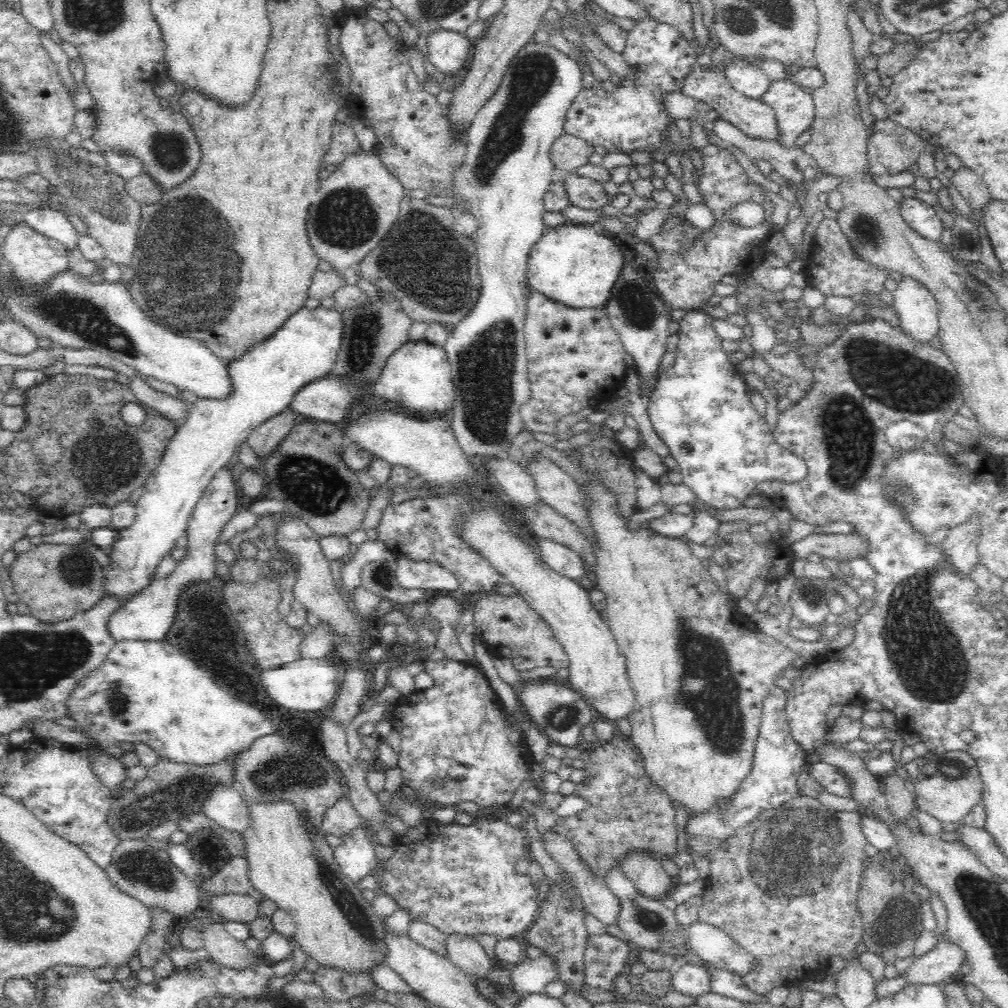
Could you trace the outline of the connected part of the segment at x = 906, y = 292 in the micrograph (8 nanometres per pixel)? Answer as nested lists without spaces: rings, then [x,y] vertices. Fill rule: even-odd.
[[[904,276],[893,296],[892,308],[899,317],[900,328],[918,340],[930,341],[938,334],[937,302],[924,284]]]

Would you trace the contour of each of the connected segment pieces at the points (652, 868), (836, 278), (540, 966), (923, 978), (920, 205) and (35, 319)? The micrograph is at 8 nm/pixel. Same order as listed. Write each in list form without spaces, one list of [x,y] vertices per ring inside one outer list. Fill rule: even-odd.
[[[648,855],[628,859],[622,871],[638,894],[650,900],[660,901],[673,892],[670,889],[672,878],[662,869],[662,863],[648,858]]]
[[[824,218],[819,224],[818,240],[813,246],[812,258],[805,264],[805,278],[808,286],[816,288],[825,297],[838,296],[840,298],[852,298],[854,295],[868,291],[872,295],[878,295],[883,289],[889,274],[882,268],[876,266],[854,249],[850,238],[844,235],[838,220]]]
[[[542,954],[535,959],[525,958],[506,968],[512,982],[512,993],[514,993],[516,1006],[522,996],[545,992],[547,984],[557,980],[552,959],[544,958]]]
[[[942,939],[929,952],[919,957],[907,969],[910,984],[938,985],[946,981],[958,980],[961,969],[968,962],[966,951],[948,939]]]
[[[915,196],[903,198],[899,203],[901,219],[906,226],[912,228],[921,238],[940,241],[943,232],[943,222],[935,214],[932,206],[918,200]]]
[[[2,261],[2,286],[1,291],[7,298],[7,307],[2,308],[9,318],[27,326],[37,337],[49,337],[55,344],[72,348],[90,348],[100,353],[105,353],[111,358],[124,362],[127,366],[137,368],[148,376],[153,376],[162,382],[174,385],[182,392],[190,392],[198,399],[208,399],[223,402],[230,399],[235,388],[229,373],[229,366],[216,357],[205,344],[198,340],[178,336],[175,332],[154,324],[140,312],[140,308],[128,299],[126,286],[104,281],[103,284],[94,284],[88,279],[79,278],[76,274],[66,271],[52,280],[52,286],[43,295],[32,296],[31,299],[12,299],[9,297],[9,269]]]

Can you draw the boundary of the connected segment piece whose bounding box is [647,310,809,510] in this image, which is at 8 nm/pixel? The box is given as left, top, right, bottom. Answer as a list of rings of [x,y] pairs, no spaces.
[[[698,310],[687,312],[679,321],[677,334],[680,342],[675,352],[676,360],[659,374],[659,383],[647,400],[647,412],[653,428],[677,461],[685,486],[706,505],[726,510],[742,506],[760,483],[803,481],[809,475],[809,468],[802,457],[775,441],[770,425],[750,403],[751,390],[736,366],[730,362],[728,354],[722,350],[713,320],[708,312]]]

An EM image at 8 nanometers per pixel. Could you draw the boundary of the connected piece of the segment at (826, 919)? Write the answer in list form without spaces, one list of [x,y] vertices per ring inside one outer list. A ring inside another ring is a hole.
[[[801,794],[787,803],[776,808],[768,808],[754,816],[752,820],[744,825],[738,826],[733,836],[728,837],[726,844],[711,858],[709,866],[711,868],[709,877],[705,882],[705,887],[701,897],[703,903],[698,910],[698,922],[706,924],[718,931],[722,931],[724,936],[732,942],[739,944],[746,952],[753,954],[761,966],[760,974],[752,974],[741,980],[740,987],[746,987],[752,993],[752,1002],[762,1002],[770,990],[776,986],[812,980],[817,974],[825,973],[828,968],[829,959],[832,955],[844,956],[845,953],[852,952],[852,948],[861,947],[863,937],[863,926],[860,920],[860,913],[857,911],[857,894],[865,873],[863,859],[866,859],[864,848],[867,839],[861,834],[860,811],[840,812],[833,808],[825,807],[820,801],[811,795]]]

